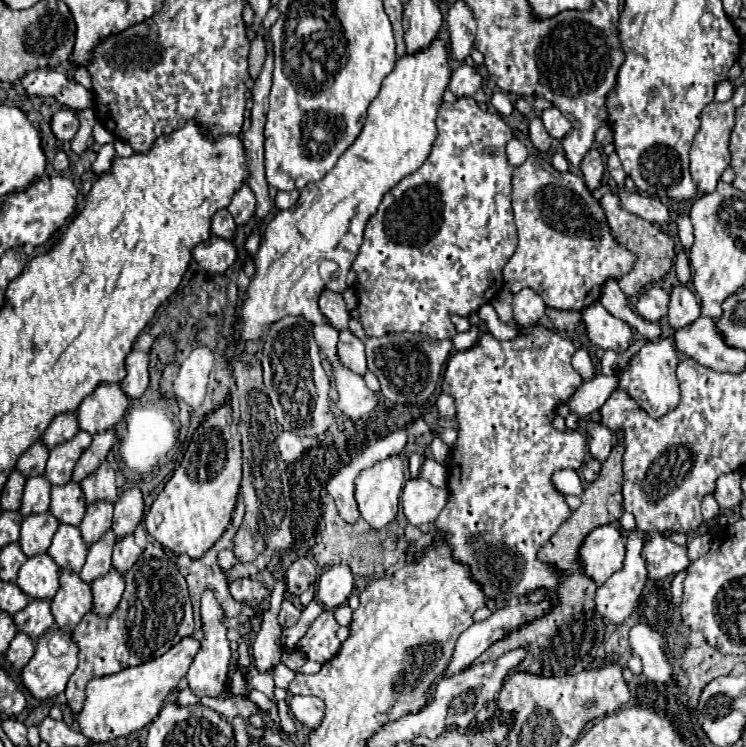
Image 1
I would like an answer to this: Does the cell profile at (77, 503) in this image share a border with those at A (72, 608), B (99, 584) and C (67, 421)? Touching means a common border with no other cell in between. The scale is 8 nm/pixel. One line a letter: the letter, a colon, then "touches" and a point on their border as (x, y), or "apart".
A: apart
B: apart
C: apart

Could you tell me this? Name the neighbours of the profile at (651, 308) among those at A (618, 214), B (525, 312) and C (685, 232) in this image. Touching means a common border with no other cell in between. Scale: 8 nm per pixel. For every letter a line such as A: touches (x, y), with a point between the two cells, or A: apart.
A: touches (647, 287)
B: apart
C: apart

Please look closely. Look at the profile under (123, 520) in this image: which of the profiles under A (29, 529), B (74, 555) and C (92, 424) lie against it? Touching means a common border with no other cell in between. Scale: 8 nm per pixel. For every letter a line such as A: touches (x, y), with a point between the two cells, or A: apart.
A: apart
B: apart
C: apart

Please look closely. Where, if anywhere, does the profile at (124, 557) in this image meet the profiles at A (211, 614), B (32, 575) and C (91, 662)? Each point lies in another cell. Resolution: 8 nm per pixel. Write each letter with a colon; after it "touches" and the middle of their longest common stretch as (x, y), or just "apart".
A: apart
B: apart
C: touches (133, 563)

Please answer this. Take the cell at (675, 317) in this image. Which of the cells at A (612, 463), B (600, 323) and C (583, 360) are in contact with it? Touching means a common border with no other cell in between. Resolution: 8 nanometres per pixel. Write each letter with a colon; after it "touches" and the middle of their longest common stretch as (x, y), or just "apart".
A: apart
B: apart
C: apart

